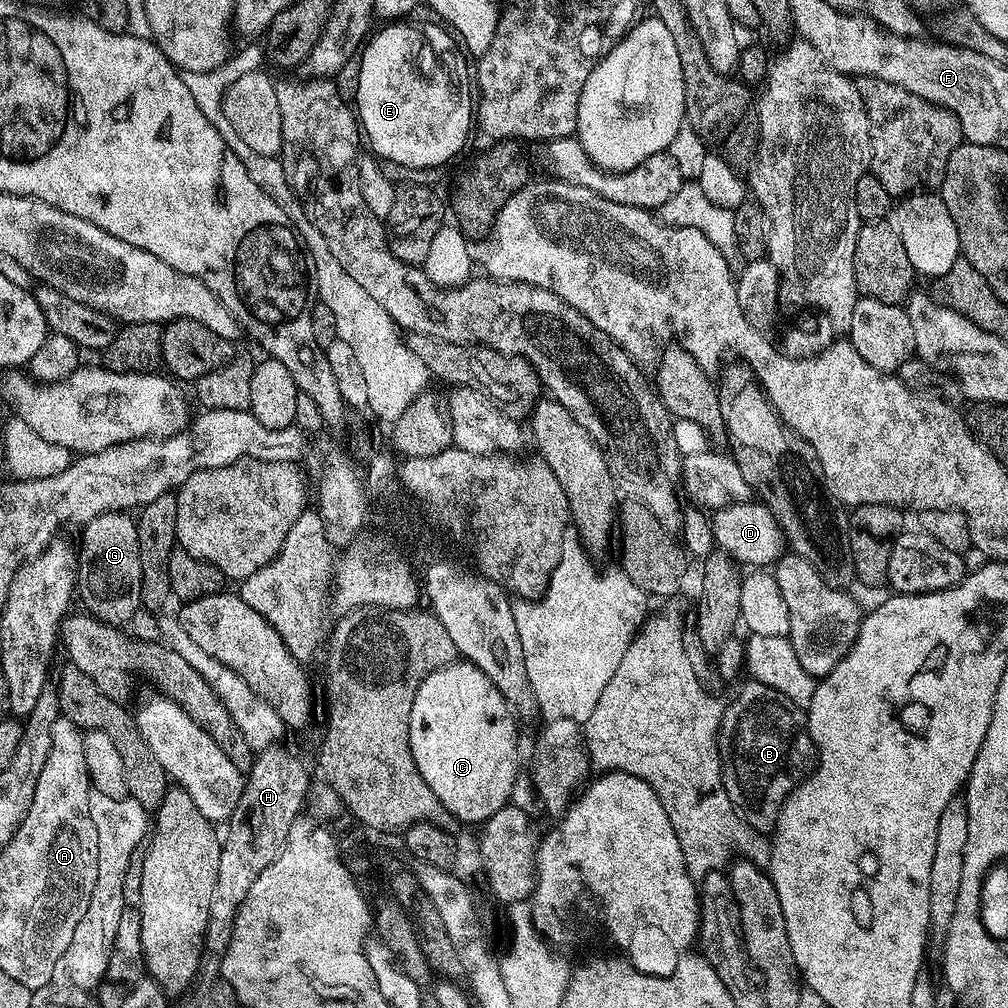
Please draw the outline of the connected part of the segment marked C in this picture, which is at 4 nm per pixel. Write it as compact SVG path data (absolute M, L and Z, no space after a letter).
M467 662L447 664L444 668L434 670L434 674L427 676L422 686L418 686L418 694L414 694L414 710L410 710L410 750L414 754L418 774L422 774L422 778L426 778L426 786L430 786L434 794L438 794L438 802L442 802L442 806L446 806L446 810L450 810L450 814L457 816L465 825L483 825L485 820L498 814L498 810L502 810L511 801L508 799L512 796L512 787L516 784L516 771L520 768L520 748L516 745L516 723L518 723L517 717L510 714L504 695L497 690L494 682L490 682L490 678L486 678L486 674L482 674L482 670L478 670L478 666L473 664Z

